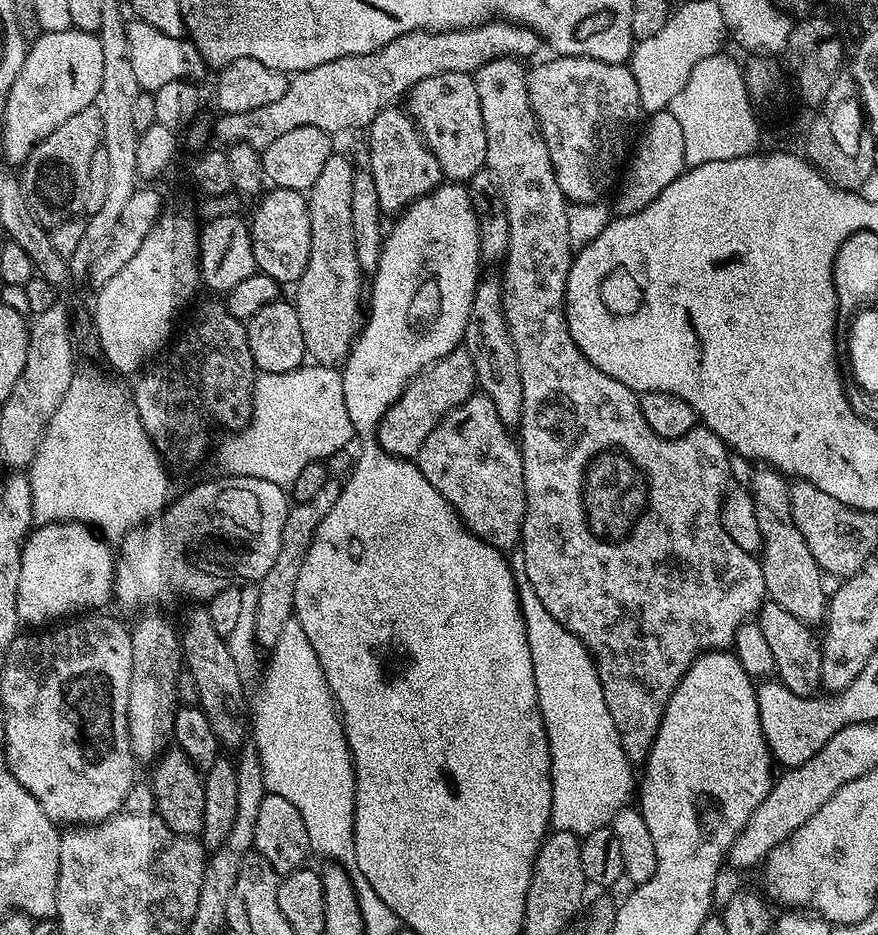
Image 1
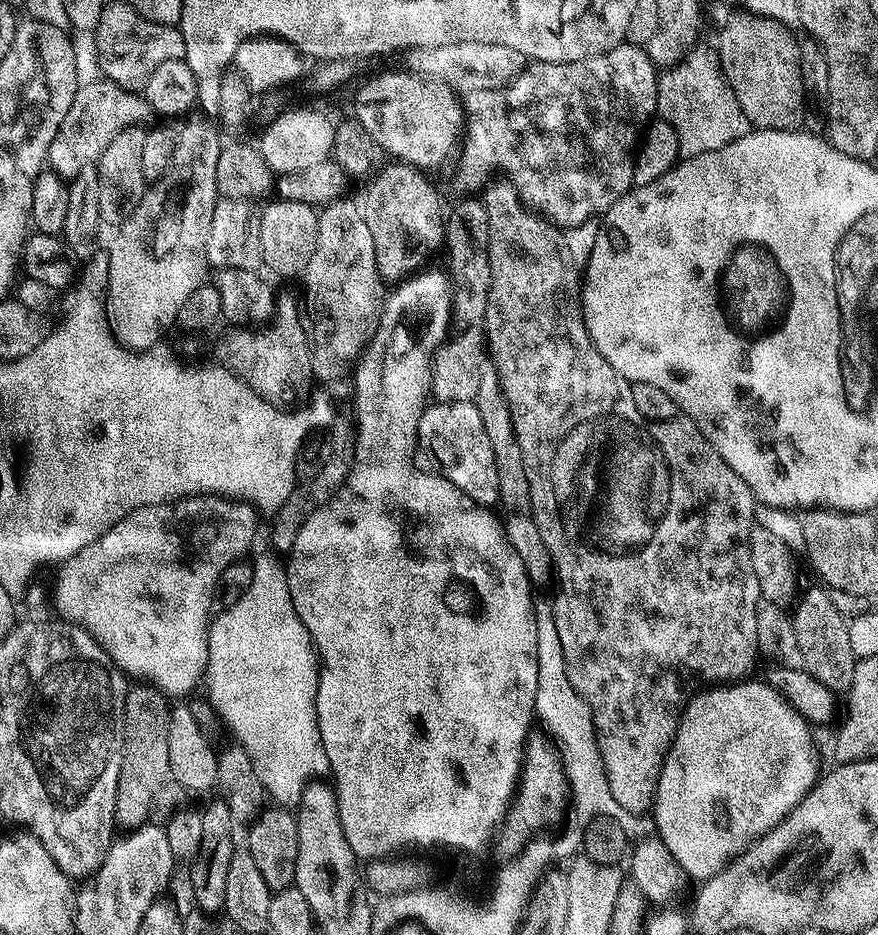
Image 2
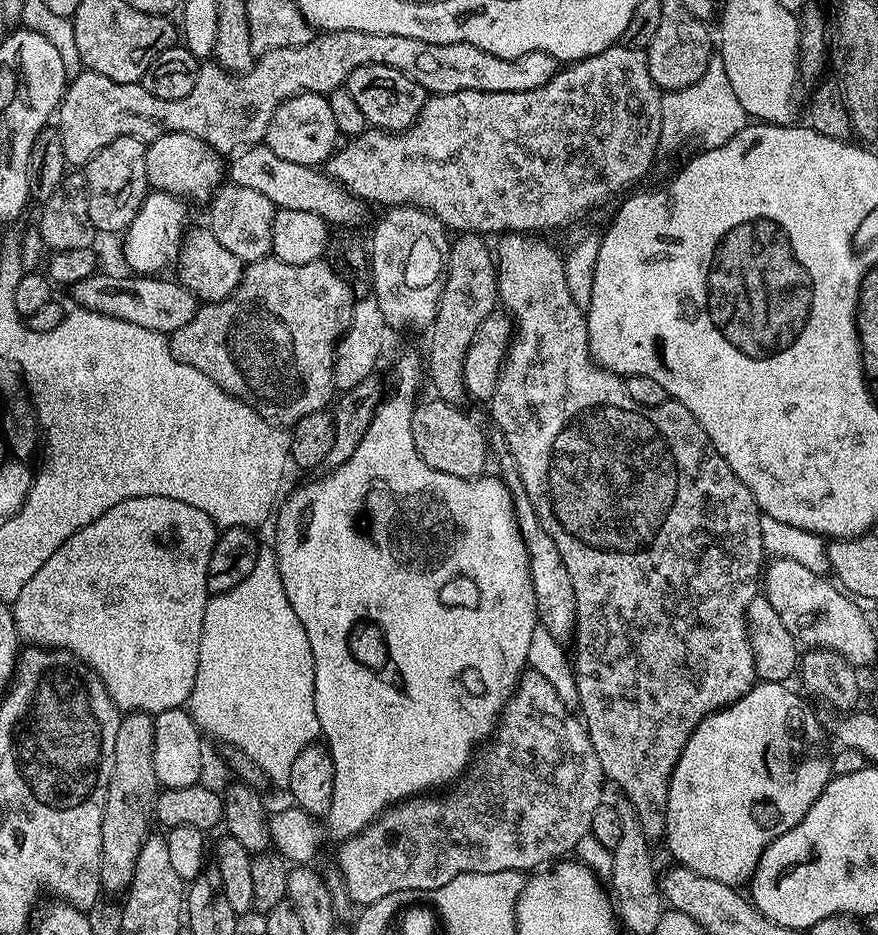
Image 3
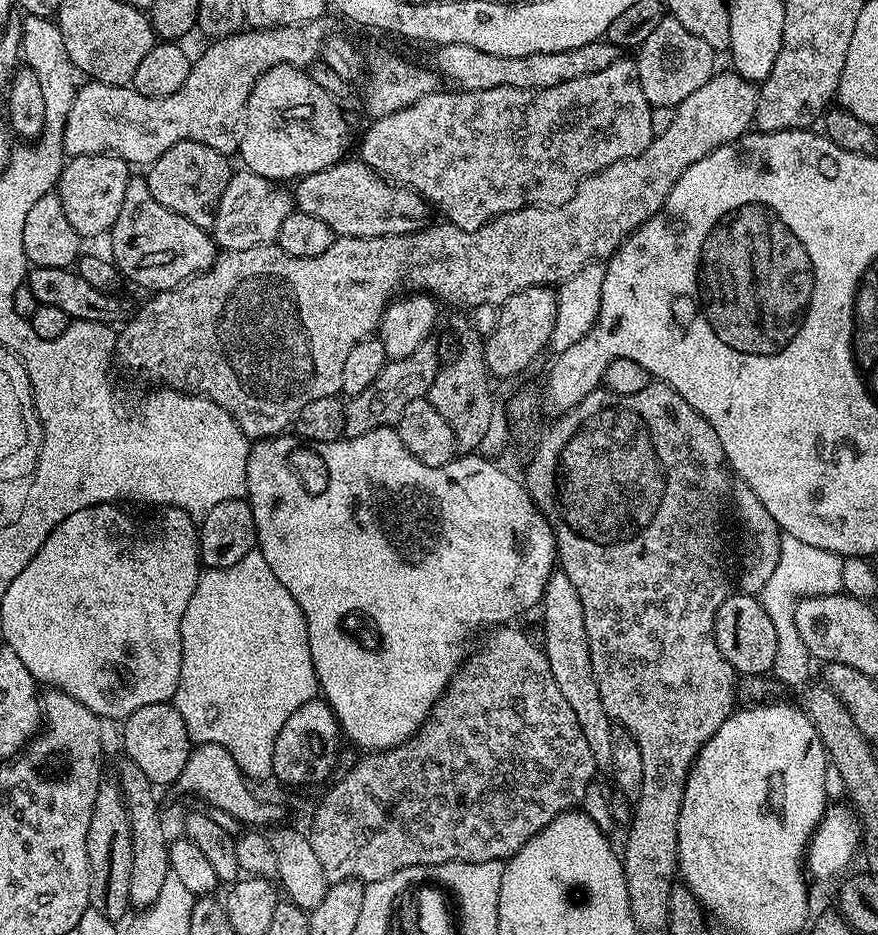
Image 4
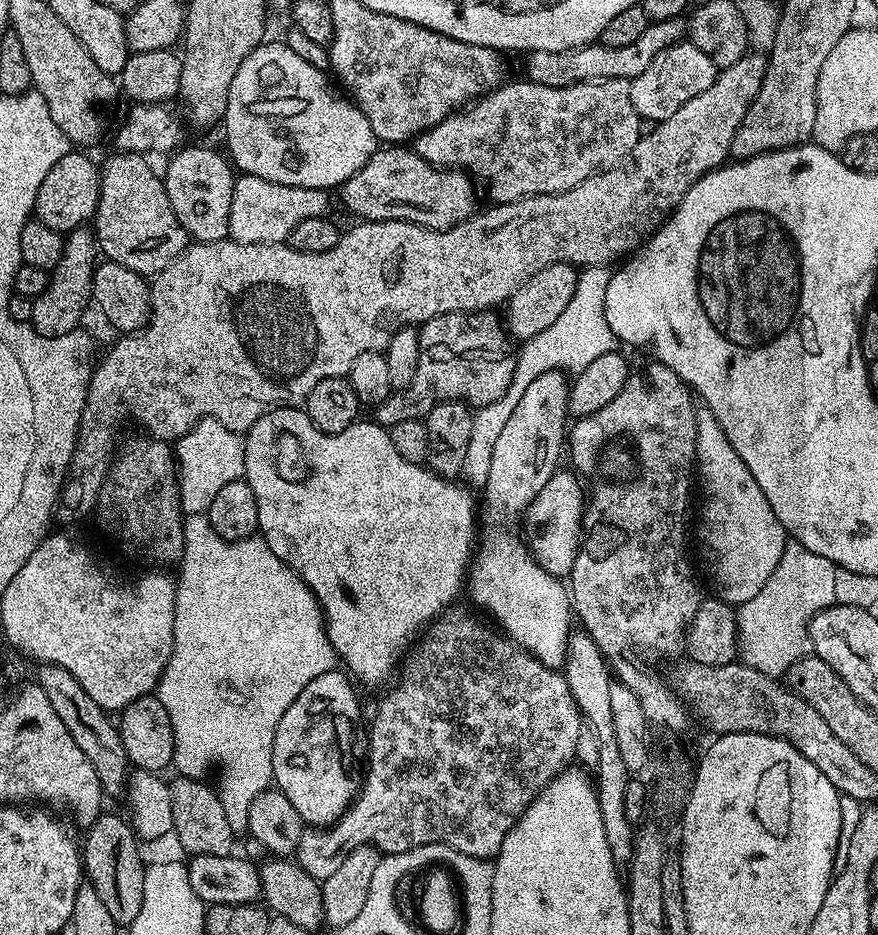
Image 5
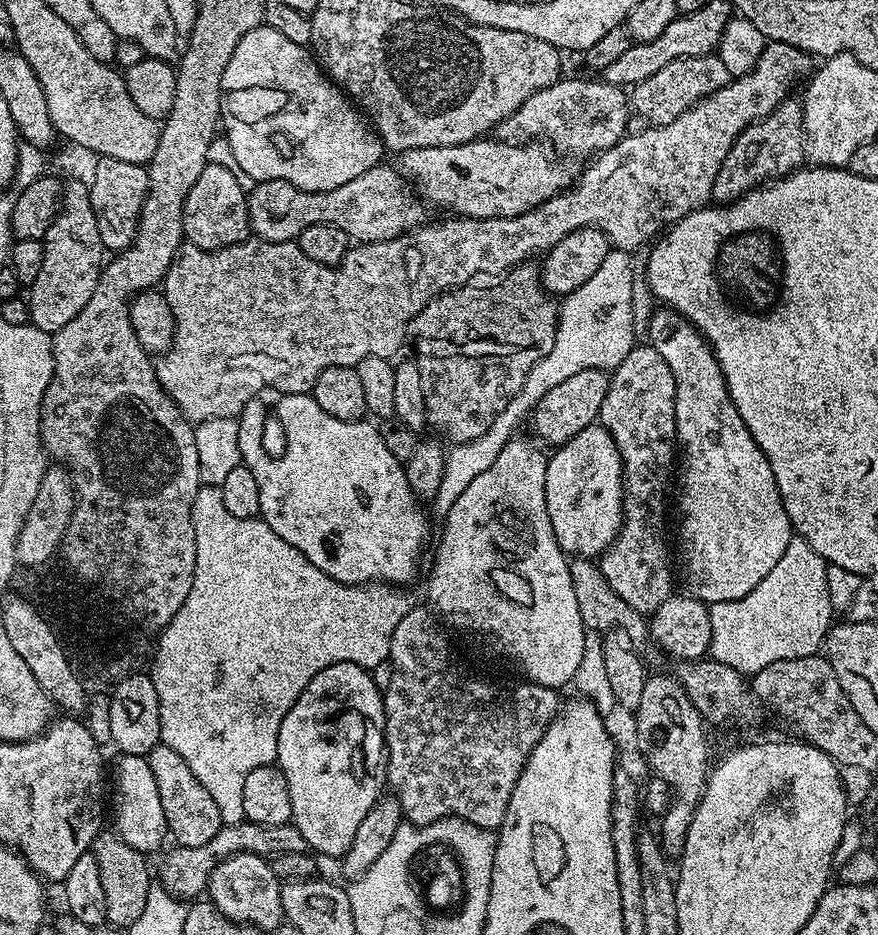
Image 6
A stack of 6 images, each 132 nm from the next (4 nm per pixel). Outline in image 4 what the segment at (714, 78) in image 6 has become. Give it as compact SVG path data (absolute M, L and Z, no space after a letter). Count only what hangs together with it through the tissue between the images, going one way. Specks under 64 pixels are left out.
M665 14L634 56L642 94L646 94L653 108L675 109L677 104L690 98L694 90L712 80L718 68L716 58L717 53L702 38L686 30L674 16Z

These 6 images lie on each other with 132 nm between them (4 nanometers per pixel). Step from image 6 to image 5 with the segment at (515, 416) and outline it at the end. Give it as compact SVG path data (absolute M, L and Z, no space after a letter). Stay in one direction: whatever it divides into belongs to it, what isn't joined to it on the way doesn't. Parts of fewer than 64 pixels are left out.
M588 266L576 277L574 298L570 298L566 310L550 326L550 330L542 330L534 338L523 341L519 345L516 356L516 369L512 375L510 386L504 394L494 402L475 409L470 426L470 443L466 449L466 462L462 462L462 480L473 489L483 489L486 478L490 474L490 457L494 455L494 442L498 433L505 429L510 413L518 406L526 386L538 378L538 374L559 368L568 374L580 372L594 358L613 351L617 347L616 335L606 322L606 286L610 272L604 266Z

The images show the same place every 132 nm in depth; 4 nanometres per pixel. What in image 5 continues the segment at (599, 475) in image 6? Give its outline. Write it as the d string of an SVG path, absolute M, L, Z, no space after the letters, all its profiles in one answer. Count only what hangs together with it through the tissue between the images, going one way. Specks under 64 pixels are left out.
M558 470L550 478L550 482L546 482L534 502L530 502L522 524L523 531L527 533L526 543L536 563L557 578L567 577L574 566L574 558L582 539L582 513L586 503L586 492L580 477L575 471L567 471Z

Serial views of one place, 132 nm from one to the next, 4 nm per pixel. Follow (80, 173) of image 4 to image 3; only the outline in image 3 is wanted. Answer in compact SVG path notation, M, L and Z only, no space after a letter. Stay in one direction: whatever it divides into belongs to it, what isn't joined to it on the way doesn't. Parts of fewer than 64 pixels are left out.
M123 136L96 152L85 165L88 221L95 231L123 233L136 217L150 188L146 178L146 148L143 141Z

